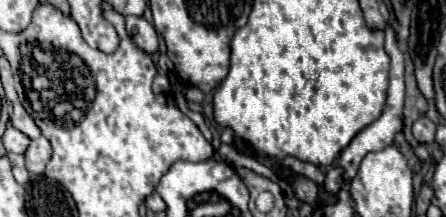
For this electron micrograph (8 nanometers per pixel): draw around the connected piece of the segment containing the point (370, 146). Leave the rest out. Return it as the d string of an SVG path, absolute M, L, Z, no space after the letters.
M392 27L386 29L386 53L390 55L390 85L388 85L388 93L386 93L386 107L382 111L382 115L368 125L366 129L362 129L352 143L348 145L348 149L344 149L344 153L340 153L340 167L346 169L344 173L344 183L348 183L352 179L352 173L356 173L360 161L364 159L364 155L376 151L376 149L384 149L388 145L392 145L396 131L402 129L402 105L404 105L404 57L396 45L396 35L392 31Z

